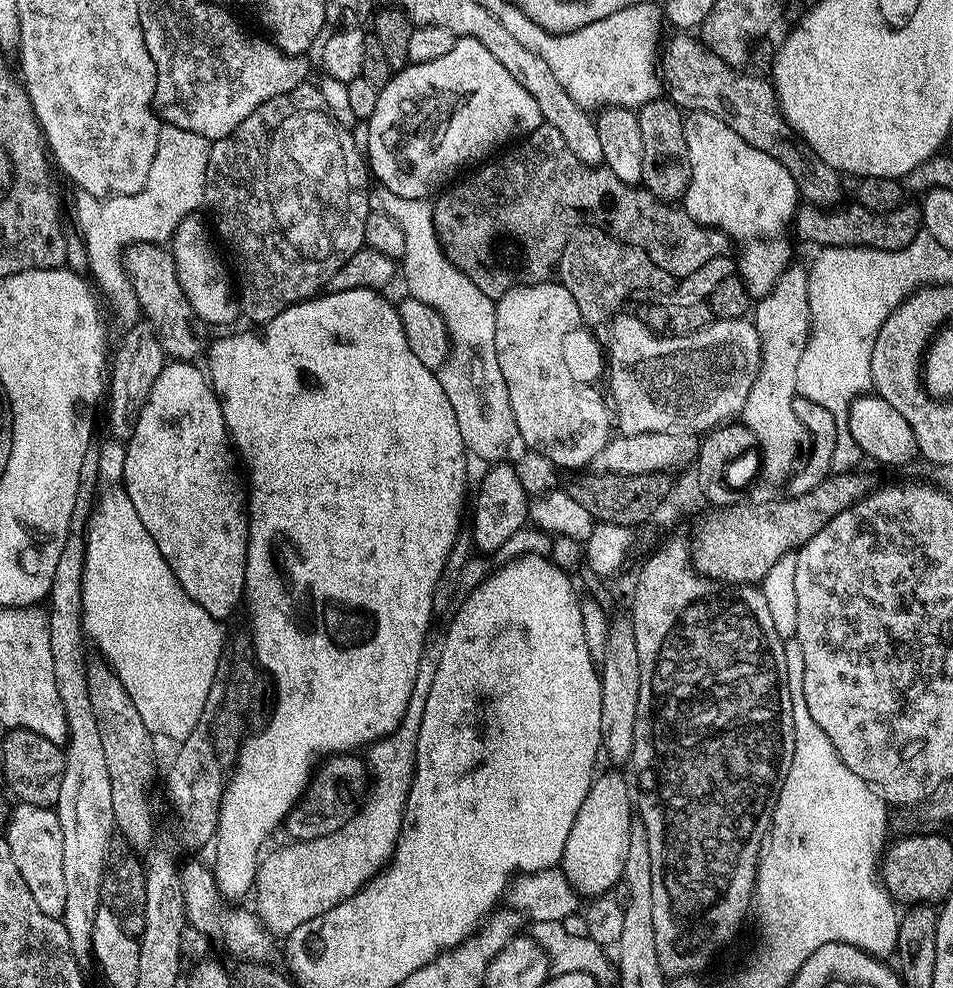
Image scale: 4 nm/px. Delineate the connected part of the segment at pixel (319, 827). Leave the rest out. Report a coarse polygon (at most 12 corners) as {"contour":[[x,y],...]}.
{"contour":[[333,753],[284,823],[291,839],[341,829],[368,788],[363,757]]}

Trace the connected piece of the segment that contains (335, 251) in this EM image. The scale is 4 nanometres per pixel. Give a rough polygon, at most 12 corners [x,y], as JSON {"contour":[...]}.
{"contour":[[315,83],[208,149],[253,325],[365,247],[370,169]]}

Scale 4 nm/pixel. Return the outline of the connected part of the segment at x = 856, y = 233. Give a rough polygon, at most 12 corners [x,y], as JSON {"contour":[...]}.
{"contour":[[855,202],[803,205],[793,233],[819,247],[902,250],[917,203],[879,214]]}

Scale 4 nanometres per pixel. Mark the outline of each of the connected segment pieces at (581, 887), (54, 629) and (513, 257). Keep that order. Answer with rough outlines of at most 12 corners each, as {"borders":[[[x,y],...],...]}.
{"borders":[[[616,772],[593,779],[560,863],[588,898],[623,877],[634,796]],[[99,447],[82,458],[72,531],[46,608],[68,723],[54,805],[66,910],[92,950],[116,828],[80,618]],[[542,123],[432,206],[499,298],[549,283],[577,228],[669,278],[729,251],[683,206],[583,164]]]}

